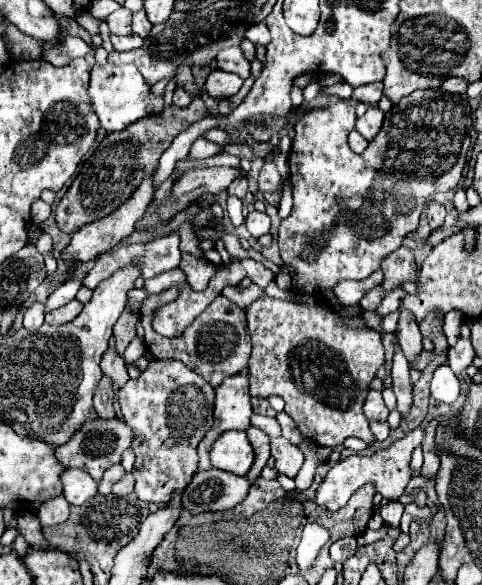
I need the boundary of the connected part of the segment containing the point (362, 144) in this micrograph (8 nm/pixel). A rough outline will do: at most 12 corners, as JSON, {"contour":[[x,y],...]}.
{"contour":[[356,130],[348,135],[348,144],[357,154],[368,147],[368,141]]}

